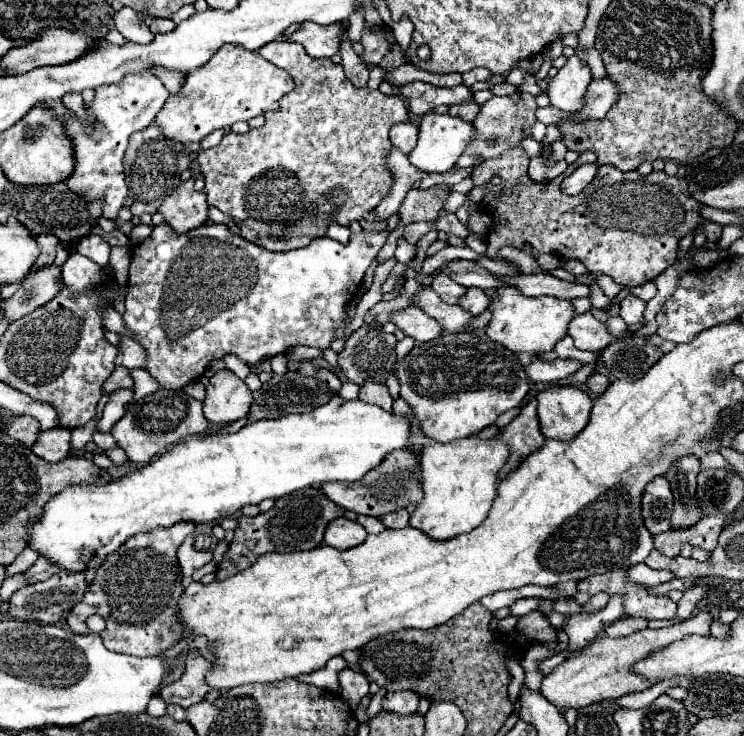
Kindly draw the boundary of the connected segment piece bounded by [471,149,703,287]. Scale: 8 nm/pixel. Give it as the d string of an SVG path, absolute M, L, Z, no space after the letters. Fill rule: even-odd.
M509 149L501 159L487 161L483 165L477 165L471 173L471 179L475 185L489 183L491 177L499 175L503 179L501 187L489 187L483 199L485 209L493 209L499 217L507 219L507 227L501 227L497 221L493 223L487 241L487 257L491 259L501 259L497 257L497 251L503 245L513 245L513 247L523 247L523 243L531 243L537 253L559 253L559 257L565 259L579 259L589 273L605 273L609 275L615 283L625 285L625 287L637 287L647 281L653 281L663 269L667 269L679 255L679 241L685 235L691 235L699 223L701 223L701 209L703 205L697 203L687 189L687 183L683 177L667 175L665 171L653 171L649 175L639 175L637 171L623 173L615 169L613 165L599 165L599 171L595 179L585 187L579 195L565 195L561 191L561 181L569 177L577 167L585 163L595 163L597 157L587 151L579 155L579 159L567 167L567 171L559 177L555 177L549 183L535 183L527 177L527 153L523 149Z

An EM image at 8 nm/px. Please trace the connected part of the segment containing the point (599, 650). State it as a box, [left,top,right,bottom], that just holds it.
[541,613,711,709]

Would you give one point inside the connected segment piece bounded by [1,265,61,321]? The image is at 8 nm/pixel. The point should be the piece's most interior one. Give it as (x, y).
(40, 287)

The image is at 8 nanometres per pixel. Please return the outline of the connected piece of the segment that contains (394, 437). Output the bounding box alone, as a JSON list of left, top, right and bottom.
[27,395,411,571]

